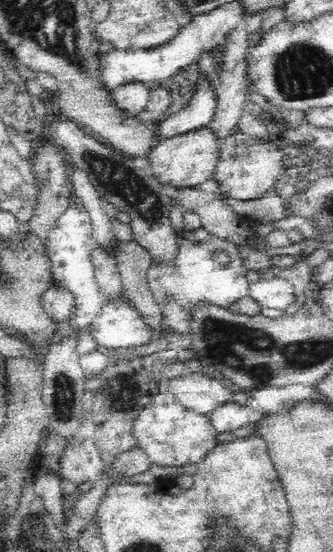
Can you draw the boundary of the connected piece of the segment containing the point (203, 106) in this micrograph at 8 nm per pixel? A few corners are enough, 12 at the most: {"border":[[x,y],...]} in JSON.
{"border":[[202,77],[193,100],[162,121],[156,137],[173,138],[208,126],[215,87]]}

